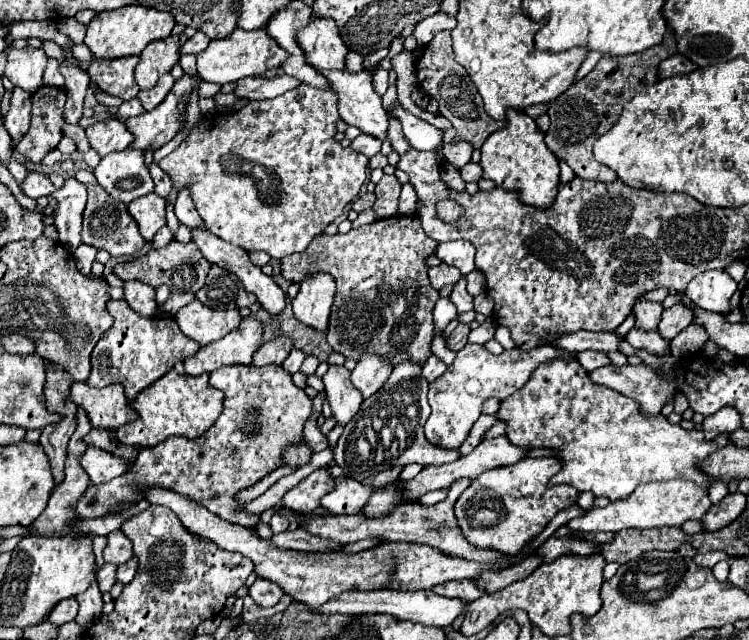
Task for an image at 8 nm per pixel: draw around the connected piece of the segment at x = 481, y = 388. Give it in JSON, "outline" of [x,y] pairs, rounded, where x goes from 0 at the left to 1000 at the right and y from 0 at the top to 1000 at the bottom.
{"outline":[[[623,536],[610,552],[597,583],[591,583],[586,592],[573,598],[575,648],[565,667],[570,689],[589,702],[613,702],[613,695],[623,686],[632,661],[642,648],[645,627],[653,620],[661,620],[661,623],[680,620],[682,614],[688,614],[690,608],[701,602],[704,589],[709,589],[717,570],[722,570],[725,564],[736,564],[736,558],[770,558],[770,555],[752,552],[749,545],[741,545],[733,539],[722,539],[709,548],[682,545],[669,555],[658,555],[645,539]]]}

